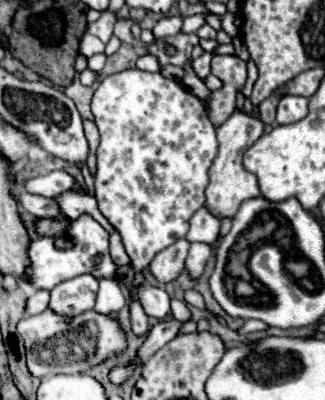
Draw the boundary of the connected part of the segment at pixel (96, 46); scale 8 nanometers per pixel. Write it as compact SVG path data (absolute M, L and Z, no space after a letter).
M84 34L82 44L80 44L80 54L84 54L86 58L90 58L90 56L102 52L102 50L104 50L104 42L100 38L96 38L92 34Z

